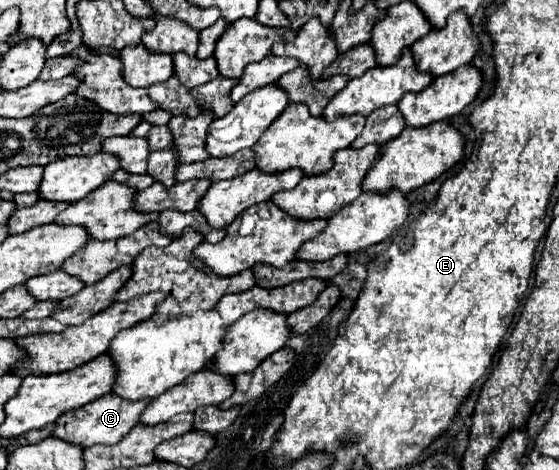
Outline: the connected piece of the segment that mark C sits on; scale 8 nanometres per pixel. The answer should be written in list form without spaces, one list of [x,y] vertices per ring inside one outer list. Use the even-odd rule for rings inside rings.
[[[110,392],[98,400],[82,406],[82,408],[78,408],[78,410],[62,414],[56,422],[54,436],[74,442],[74,444],[82,444],[86,448],[94,446],[94,444],[118,444],[118,440],[122,440],[140,422],[140,416],[148,404],[150,404],[150,400],[126,402],[126,398],[118,398],[118,394]]]

